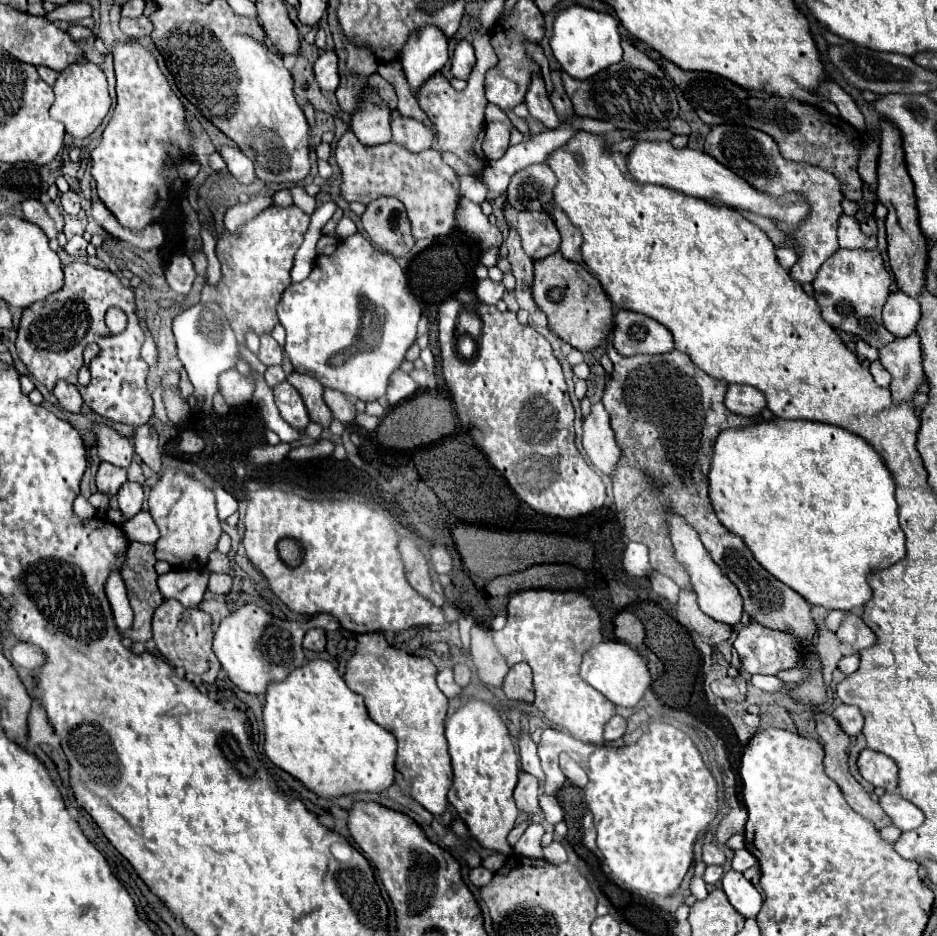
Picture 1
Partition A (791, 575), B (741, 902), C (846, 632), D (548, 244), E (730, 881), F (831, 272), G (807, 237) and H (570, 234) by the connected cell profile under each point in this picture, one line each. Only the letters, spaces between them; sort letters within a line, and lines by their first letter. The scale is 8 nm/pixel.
A
B E
C
D
F
G
H

